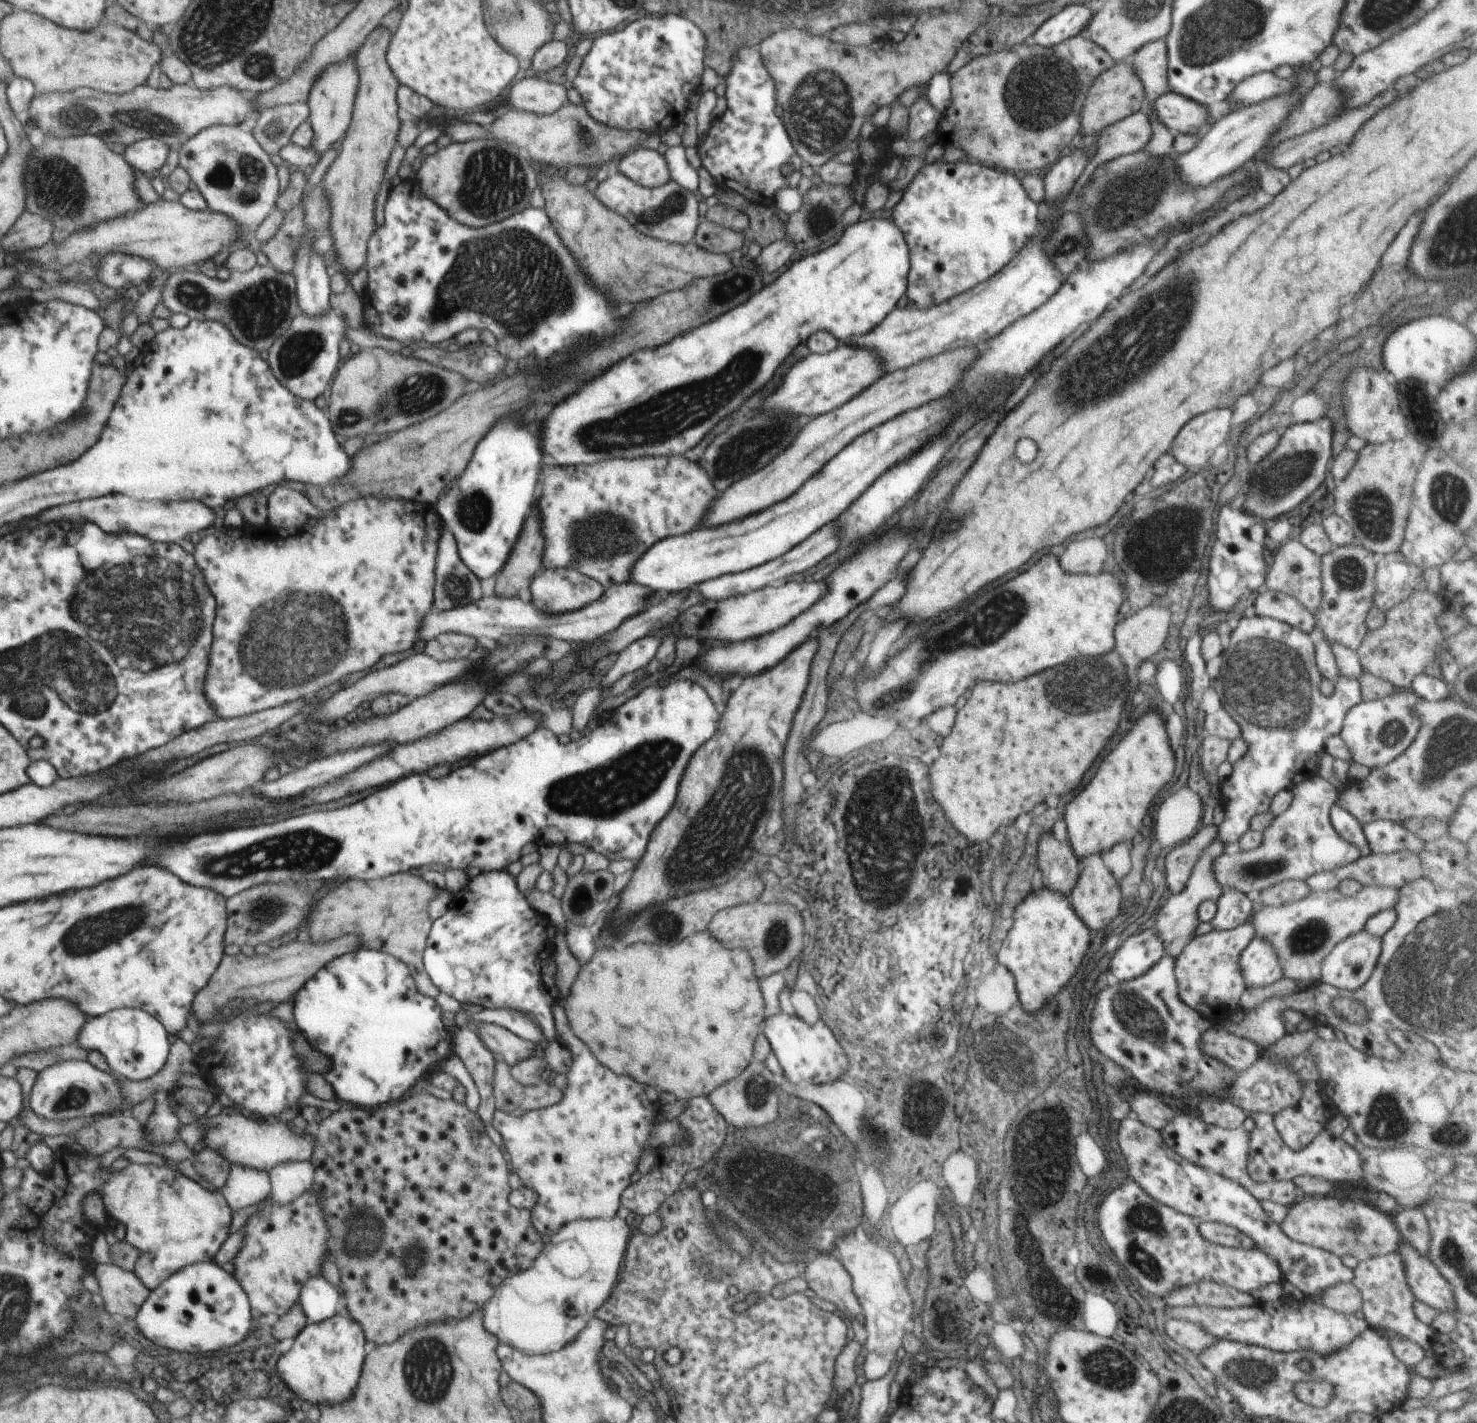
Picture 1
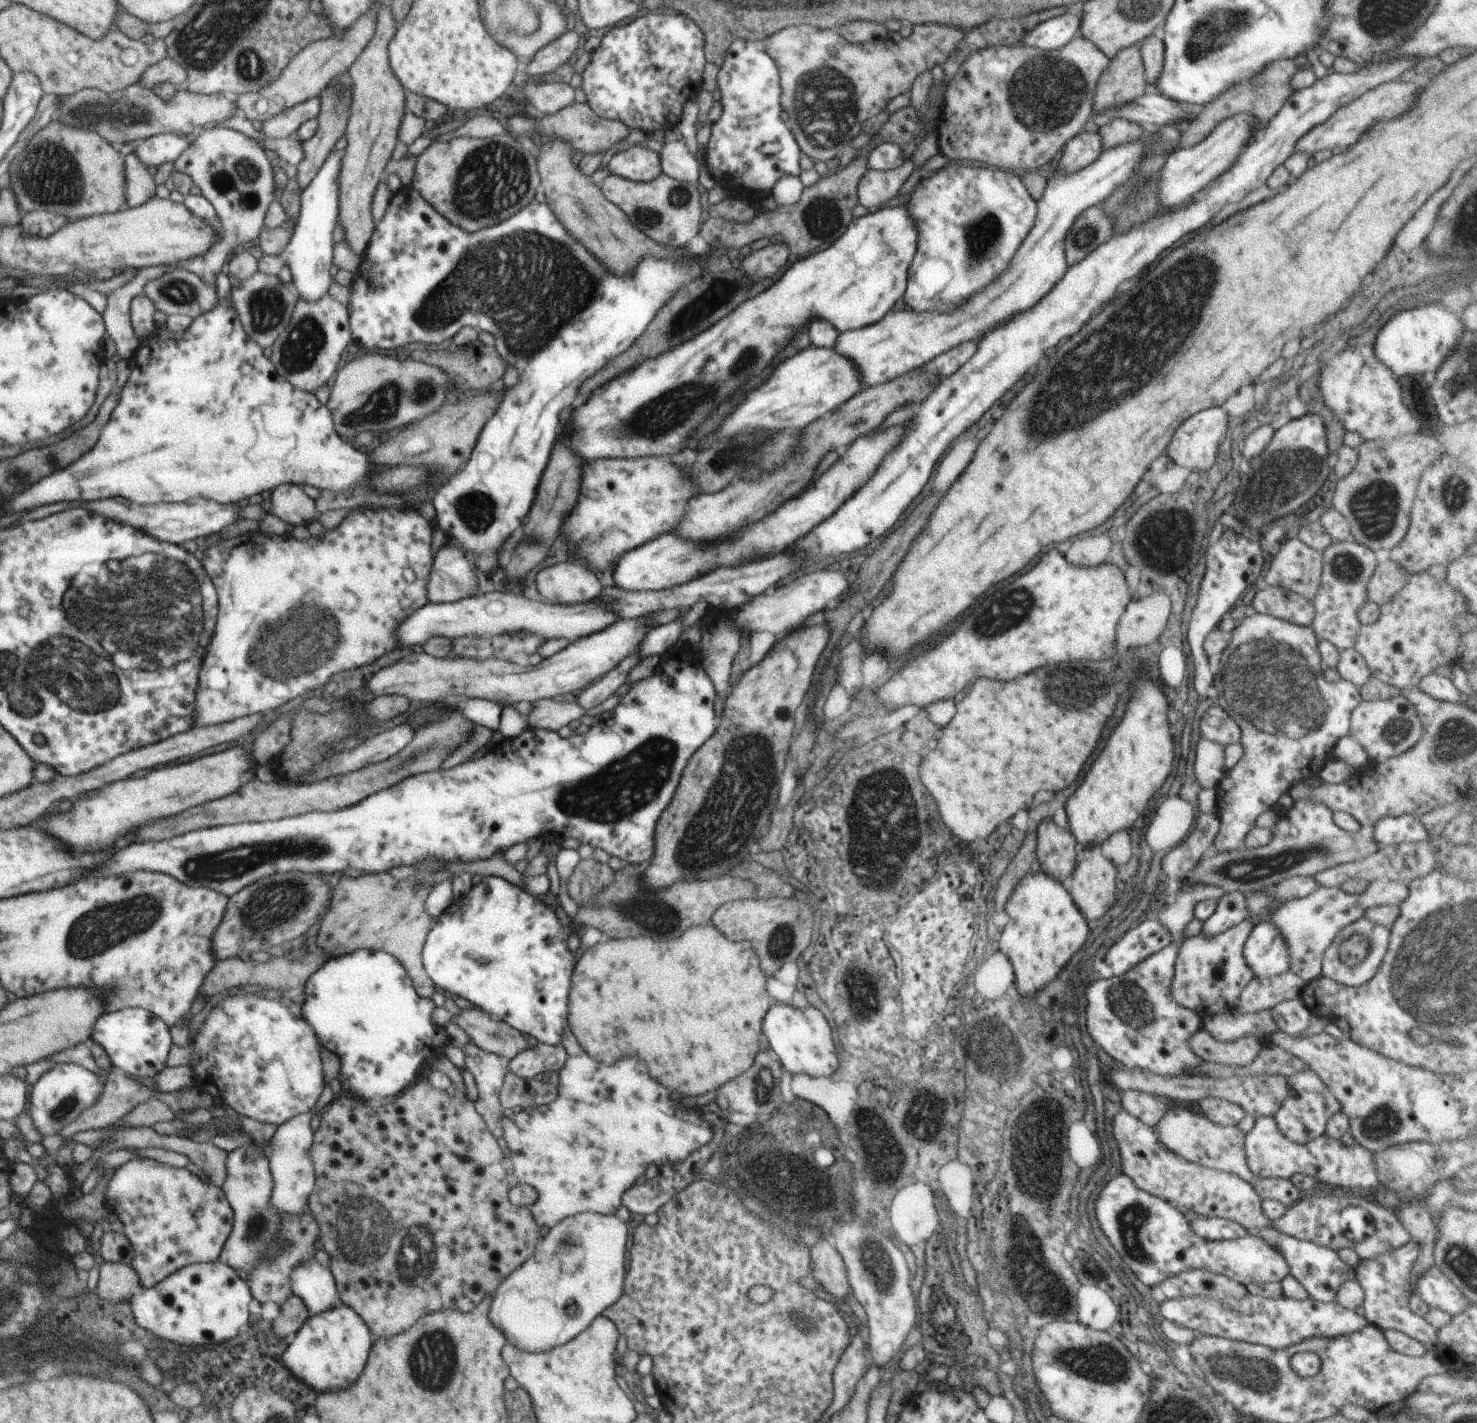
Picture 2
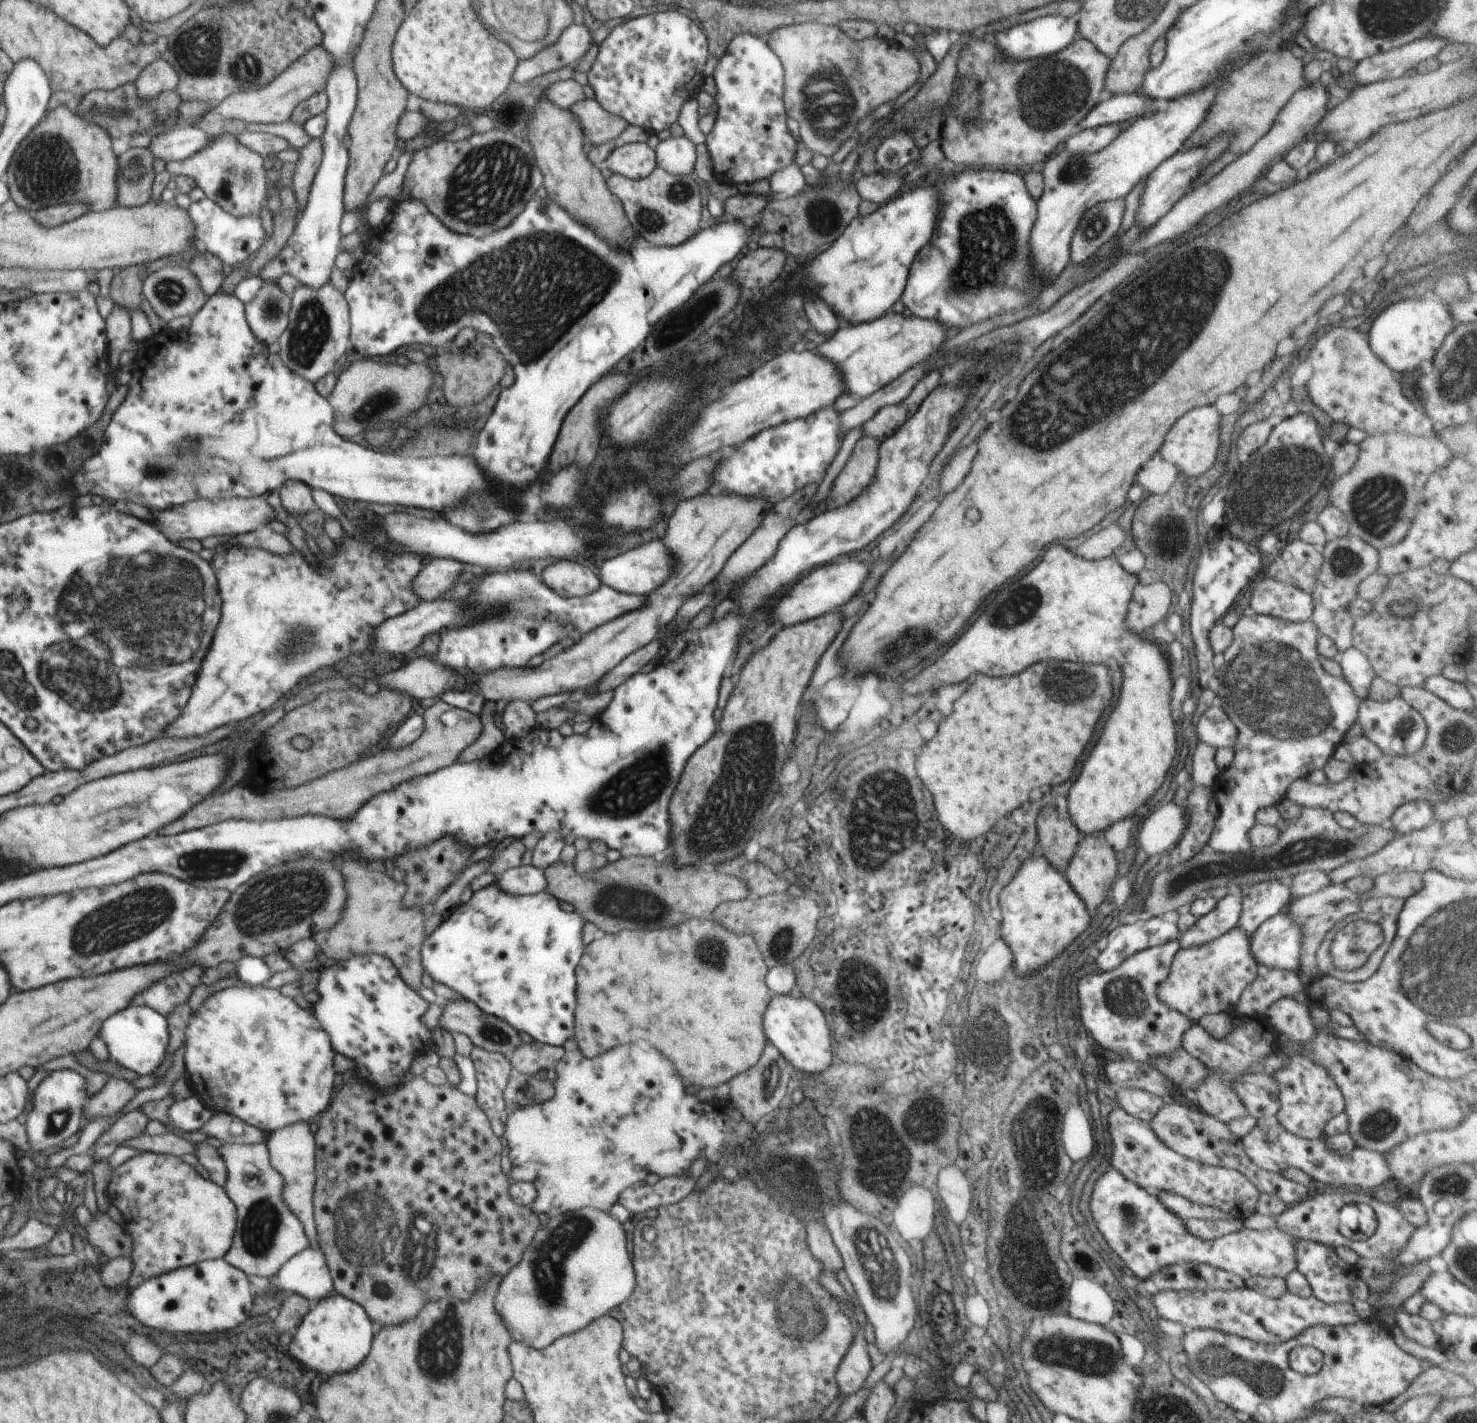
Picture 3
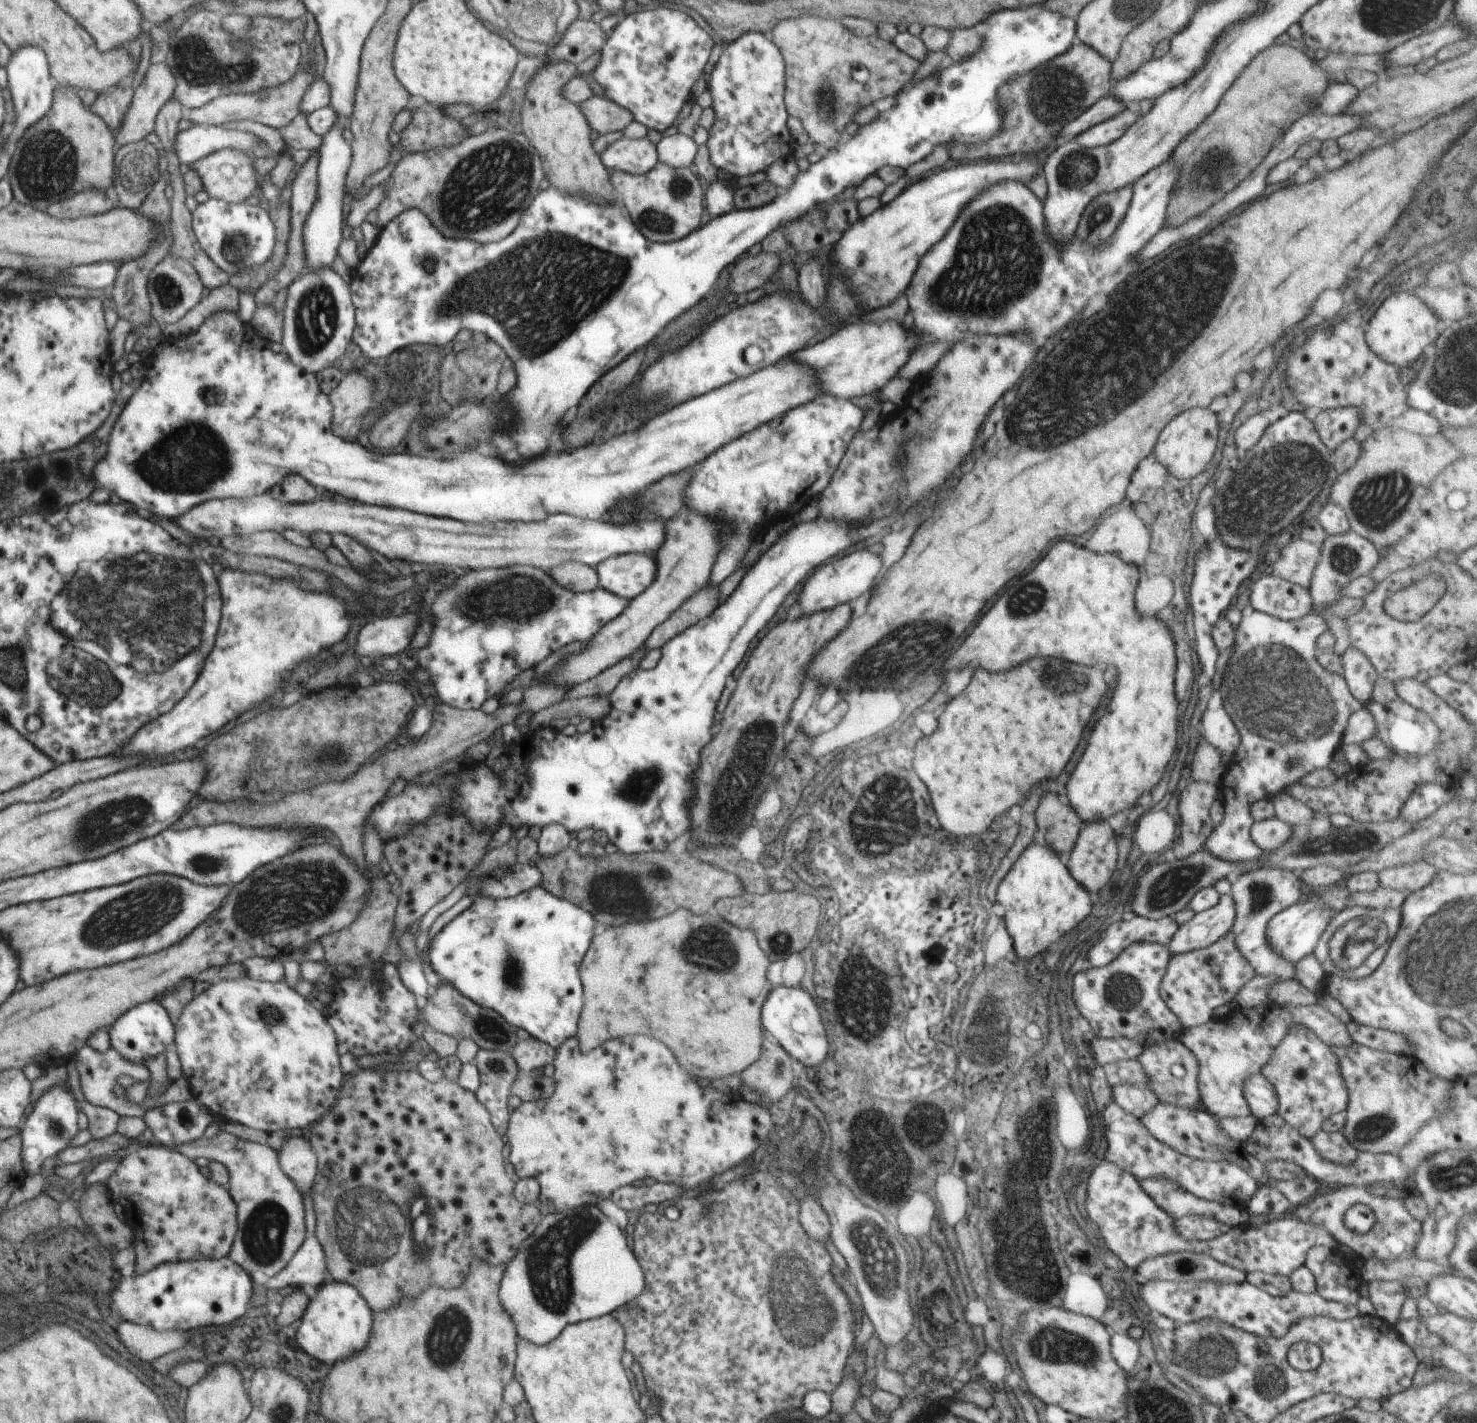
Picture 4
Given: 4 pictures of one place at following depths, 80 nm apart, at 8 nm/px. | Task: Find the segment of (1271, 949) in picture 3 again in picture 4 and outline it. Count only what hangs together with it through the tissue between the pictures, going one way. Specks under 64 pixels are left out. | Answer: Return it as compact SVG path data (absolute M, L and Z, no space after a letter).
M1312 898L1302 903L1298 902L1297 905L1289 906L1275 914L1268 921L1267 929L1265 930L1268 944L1284 960L1295 965L1305 956L1312 954L1320 935L1332 918L1334 918L1334 912L1323 906L1323 900L1318 901L1316 898Z

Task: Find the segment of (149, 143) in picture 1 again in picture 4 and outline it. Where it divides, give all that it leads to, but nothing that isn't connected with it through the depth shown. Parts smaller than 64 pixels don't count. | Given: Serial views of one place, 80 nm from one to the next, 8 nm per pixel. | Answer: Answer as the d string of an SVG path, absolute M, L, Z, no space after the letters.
M192 125L176 133L173 149L182 166L190 165L203 156L221 148L230 147L243 151L259 145L260 138L253 133L230 126Z

